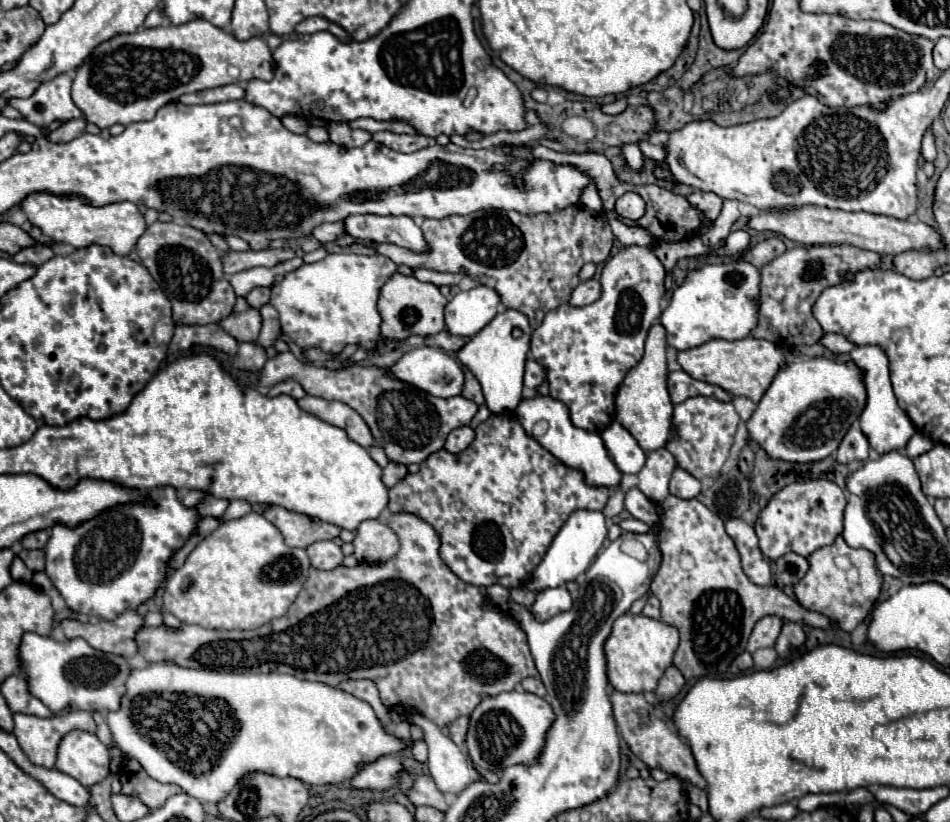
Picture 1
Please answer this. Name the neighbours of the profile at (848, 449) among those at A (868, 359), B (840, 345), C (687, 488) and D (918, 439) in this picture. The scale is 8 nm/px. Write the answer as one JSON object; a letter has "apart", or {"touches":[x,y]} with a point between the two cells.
{"A":{"touches":[863,434]},"B":"apart","C":"apart","D":"apart"}

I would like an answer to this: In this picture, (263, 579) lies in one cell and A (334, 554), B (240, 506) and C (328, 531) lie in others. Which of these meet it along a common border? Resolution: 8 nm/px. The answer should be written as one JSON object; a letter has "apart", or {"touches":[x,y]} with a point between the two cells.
{"A":{"touches":[308,557]},"B":{"touches":[239,517]},"C":{"touches":[279,531]}}

